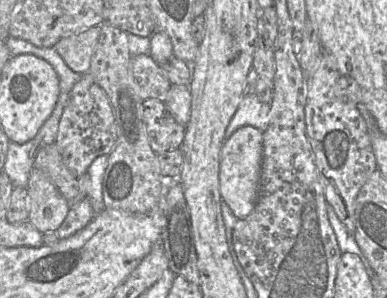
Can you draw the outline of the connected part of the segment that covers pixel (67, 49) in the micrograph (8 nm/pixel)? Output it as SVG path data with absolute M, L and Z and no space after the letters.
M100 26L60 39L54 46L67 66L78 74L89 72L98 43Z

